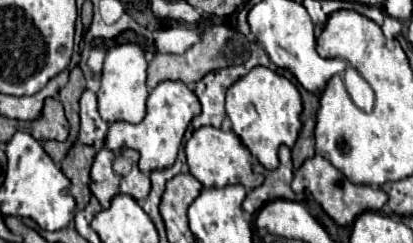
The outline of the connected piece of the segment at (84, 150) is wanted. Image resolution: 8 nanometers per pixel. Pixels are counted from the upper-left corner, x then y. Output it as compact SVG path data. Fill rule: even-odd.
M77 141L71 147L71 151L67 153L67 157L63 159L63 167L61 169L71 181L71 195L75 197L79 209L83 209L89 203L89 197L91 197L89 171L91 171L95 153L97 151L91 145L85 145L85 143Z

